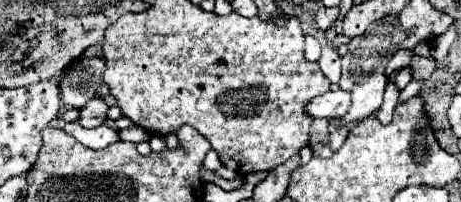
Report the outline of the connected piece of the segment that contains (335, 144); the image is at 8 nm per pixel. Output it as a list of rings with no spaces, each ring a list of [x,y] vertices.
[[[335,118],[329,122],[329,132],[331,132],[331,134],[329,134],[329,146],[331,146],[333,152],[337,152],[337,150],[343,146],[349,130],[347,130],[347,128],[333,128],[333,124],[337,124]]]

